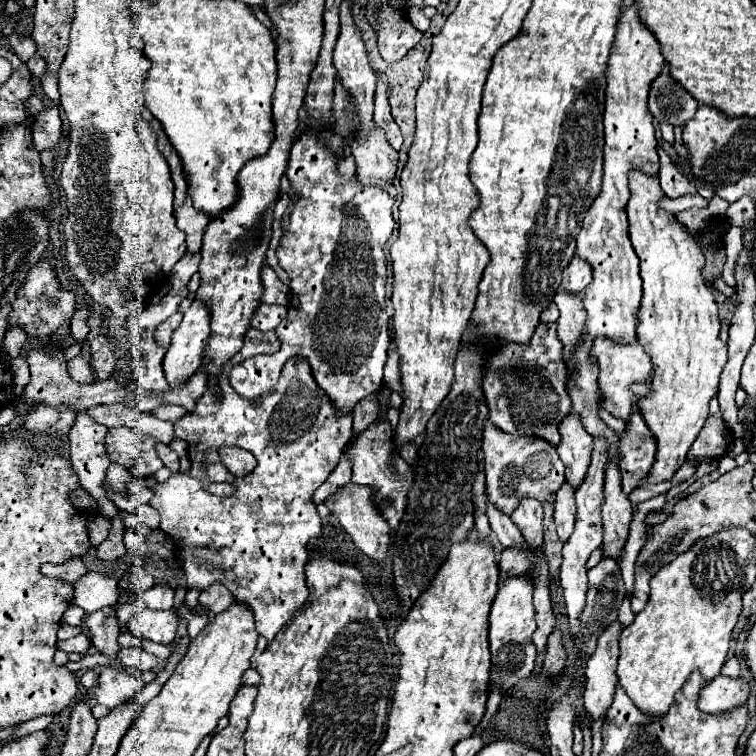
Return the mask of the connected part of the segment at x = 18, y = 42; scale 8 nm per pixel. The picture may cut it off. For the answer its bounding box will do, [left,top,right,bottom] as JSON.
[8,34,36,62]

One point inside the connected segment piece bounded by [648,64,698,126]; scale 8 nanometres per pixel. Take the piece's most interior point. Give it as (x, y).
(668, 101)

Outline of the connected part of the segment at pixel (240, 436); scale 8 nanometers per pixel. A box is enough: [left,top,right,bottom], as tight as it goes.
[142,328,352,640]

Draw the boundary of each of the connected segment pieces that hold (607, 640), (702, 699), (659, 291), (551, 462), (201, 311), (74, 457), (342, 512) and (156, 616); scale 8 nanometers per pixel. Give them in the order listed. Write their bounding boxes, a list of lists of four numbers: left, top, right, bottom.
[[584,622,622,722],[698,676,748,714],[626,170,726,484],[484,422,564,516],[164,302,210,388],[68,412,118,520],[328,482,390,560],[130,610,176,646]]

